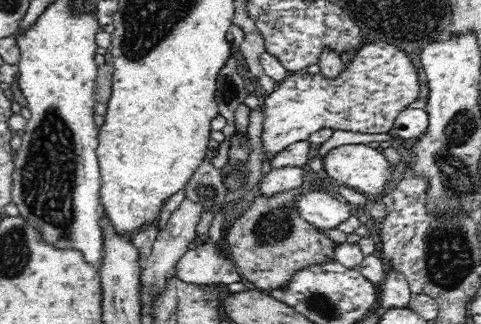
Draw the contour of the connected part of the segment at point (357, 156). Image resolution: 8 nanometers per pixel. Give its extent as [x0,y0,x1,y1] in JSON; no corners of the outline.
[323,144,391,202]

